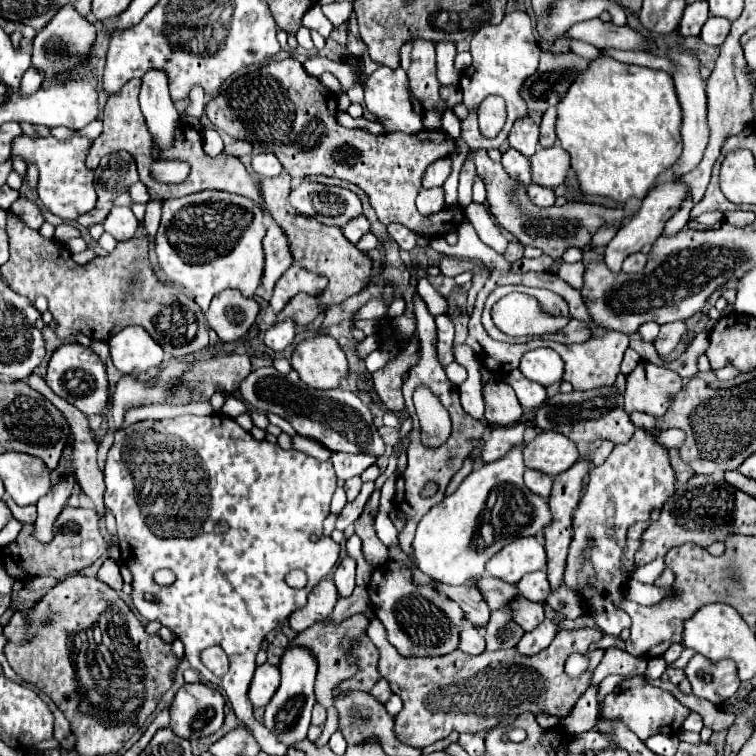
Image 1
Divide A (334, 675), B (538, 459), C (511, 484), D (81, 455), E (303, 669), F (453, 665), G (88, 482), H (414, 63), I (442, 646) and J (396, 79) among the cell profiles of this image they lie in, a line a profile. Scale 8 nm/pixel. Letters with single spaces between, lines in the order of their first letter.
A
B
C
D G
E
F
H
I
J

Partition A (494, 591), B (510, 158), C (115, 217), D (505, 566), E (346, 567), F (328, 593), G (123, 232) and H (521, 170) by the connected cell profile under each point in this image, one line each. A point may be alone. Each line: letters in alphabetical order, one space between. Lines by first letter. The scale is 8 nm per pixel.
A
B H
C G
D
E
F

